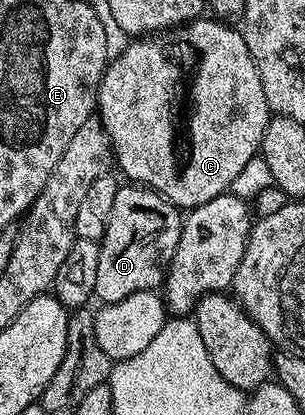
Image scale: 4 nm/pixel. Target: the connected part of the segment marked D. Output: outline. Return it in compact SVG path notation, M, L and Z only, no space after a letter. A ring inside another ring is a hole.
M134 183L120 184L117 195L113 202L113 215L109 215L109 223L105 227L105 235L99 242L99 258L97 259L97 287L95 288L95 297L103 303L117 303L121 299L129 299L129 295L137 295L137 291L155 291L167 280L167 268L173 259L173 251L177 251L177 239L181 239L183 230L183 217L180 210L176 209L173 203L169 203L164 197L154 189L148 189Z

